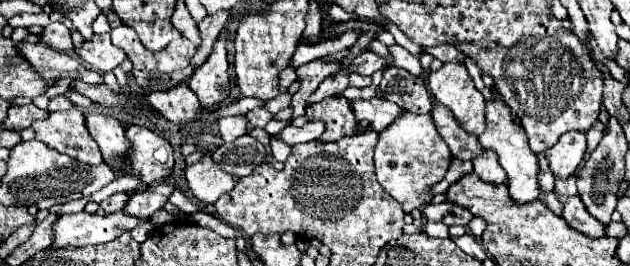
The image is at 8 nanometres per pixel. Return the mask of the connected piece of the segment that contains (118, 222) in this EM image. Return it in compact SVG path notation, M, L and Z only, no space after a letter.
M87 212L59 216L59 220L53 224L55 240L51 246L65 248L65 246L107 244L117 236L121 236L121 232L133 230L143 222L147 220L137 220L135 216L129 216L125 212L115 212L107 216Z

